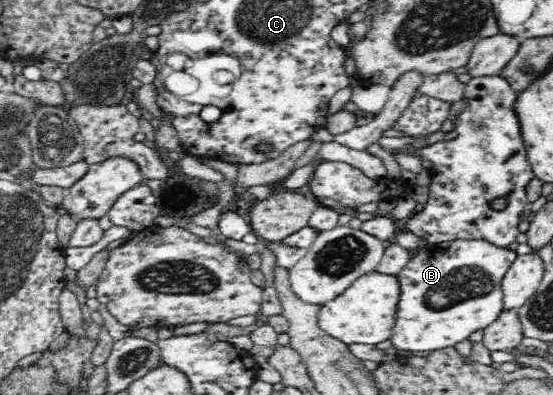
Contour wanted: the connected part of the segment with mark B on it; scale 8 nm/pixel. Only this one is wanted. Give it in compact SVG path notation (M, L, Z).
M457 239L445 241L437 244L431 244L421 250L413 253L411 258L407 261L406 267L397 275L398 282L400 285L400 300L398 304L398 310L396 312L396 324L394 325L392 336L390 340L393 342L393 347L404 351L415 351L415 352L433 352L453 347L456 344L465 340L477 332L477 330L485 330L487 326L494 324L495 320L499 319L499 316L504 312L504 293L502 288L503 280L507 274L507 270L513 264L518 254L509 249L508 247L501 248L495 244L487 242L483 239Z

